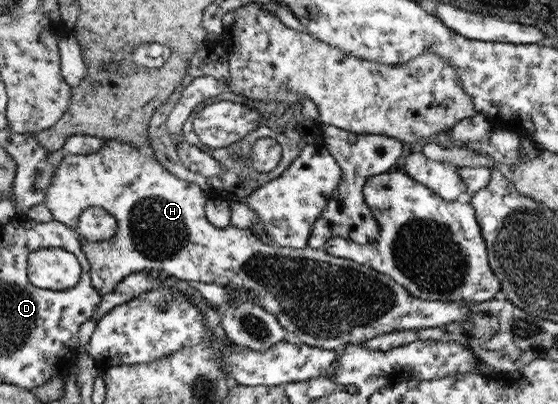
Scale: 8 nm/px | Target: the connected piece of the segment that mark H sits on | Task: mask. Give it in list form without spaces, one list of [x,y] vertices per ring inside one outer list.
[[[108,139],[104,143],[104,147],[96,153],[90,154],[65,154],[60,164],[57,166],[48,188],[46,188],[46,198],[44,198],[43,204],[51,211],[53,219],[55,221],[64,222],[65,225],[75,229],[75,224],[83,215],[83,211],[86,208],[104,208],[108,213],[112,214],[112,217],[116,218],[118,223],[118,229],[115,232],[115,236],[106,241],[98,242],[84,242],[84,253],[87,255],[89,262],[91,263],[91,277],[94,281],[94,285],[99,293],[105,295],[111,293],[116,285],[119,284],[125,277],[128,277],[130,273],[138,273],[142,269],[156,269],[156,271],[166,271],[168,275],[174,275],[178,279],[185,280],[187,282],[201,282],[218,285],[219,287],[231,288],[234,290],[242,291],[247,299],[259,306],[262,306],[265,310],[275,314],[278,318],[280,325],[284,326],[284,329],[288,331],[292,339],[299,343],[306,344],[318,349],[326,349],[328,351],[345,347],[347,344],[358,344],[366,342],[376,336],[389,334],[400,330],[418,330],[424,328],[433,328],[436,326],[448,324],[450,322],[464,322],[464,318],[468,318],[470,314],[470,307],[468,303],[464,302],[440,302],[440,301],[425,301],[413,297],[402,285],[396,284],[393,279],[377,272],[374,269],[370,269],[357,263],[356,261],[350,261],[342,257],[333,257],[332,254],[327,253],[324,248],[313,249],[312,247],[306,247],[301,249],[291,249],[279,247],[278,245],[265,244],[260,238],[252,235],[246,229],[239,229],[238,226],[224,226],[223,229],[214,225],[207,217],[206,207],[207,201],[210,199],[210,192],[206,192],[198,186],[196,183],[188,182],[178,178],[169,172],[158,161],[150,159],[144,154],[138,151],[138,148],[128,145],[128,143],[120,142],[116,139]]]

